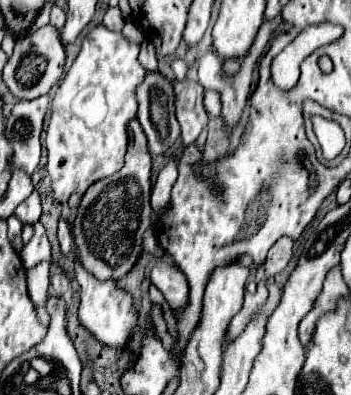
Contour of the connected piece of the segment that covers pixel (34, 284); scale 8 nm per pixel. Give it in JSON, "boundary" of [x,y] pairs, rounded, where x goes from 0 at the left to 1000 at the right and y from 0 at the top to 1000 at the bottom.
{"boundary":[[[120,661],[114,671],[103,671],[97,681],[80,681],[74,691],[80,701],[80,747],[91,757],[91,767],[108,782],[108,808],[120,823],[137,823],[137,797],[120,782],[131,757],[137,757],[137,701],[142,701],[142,666]]]}

